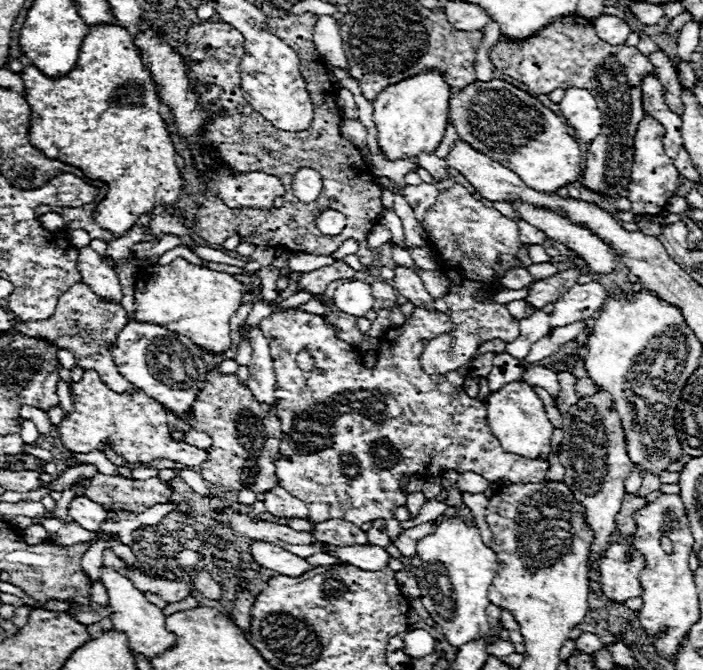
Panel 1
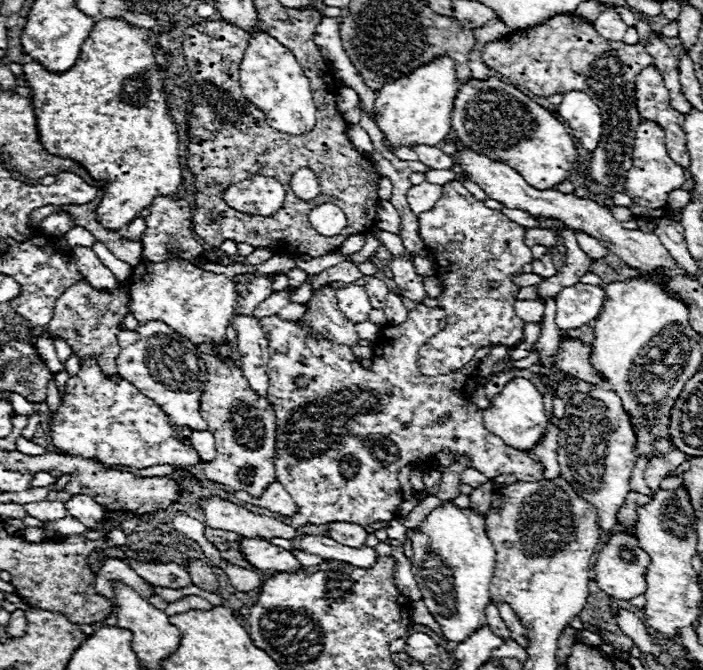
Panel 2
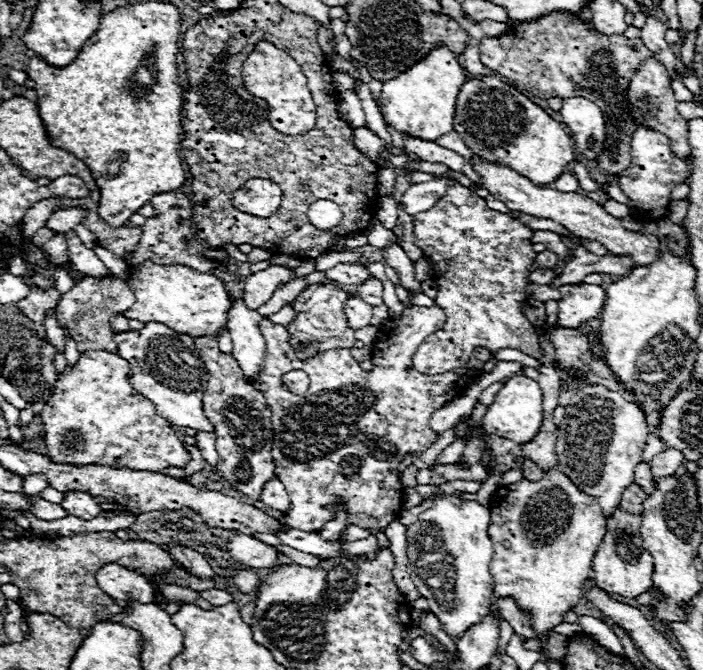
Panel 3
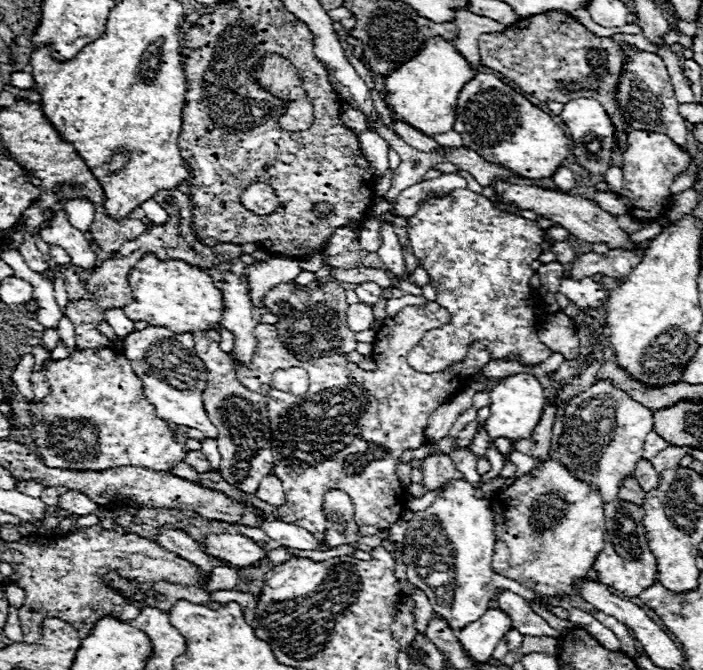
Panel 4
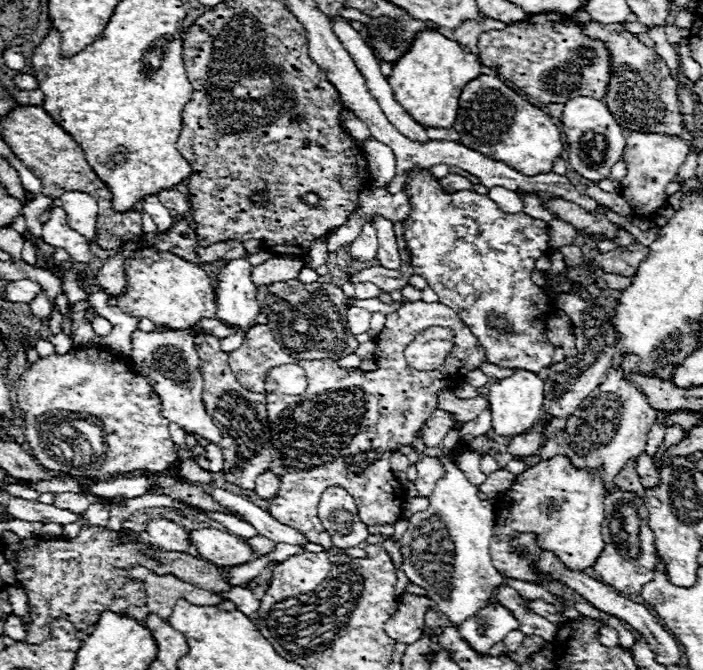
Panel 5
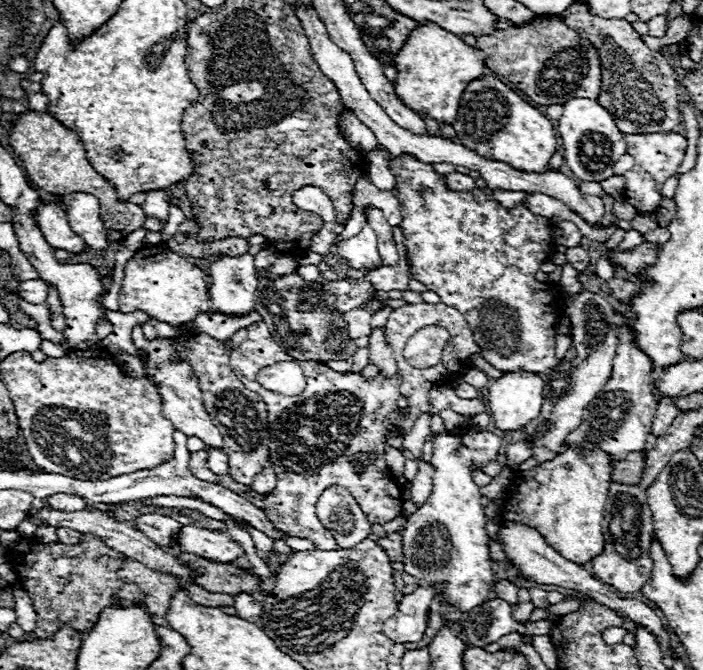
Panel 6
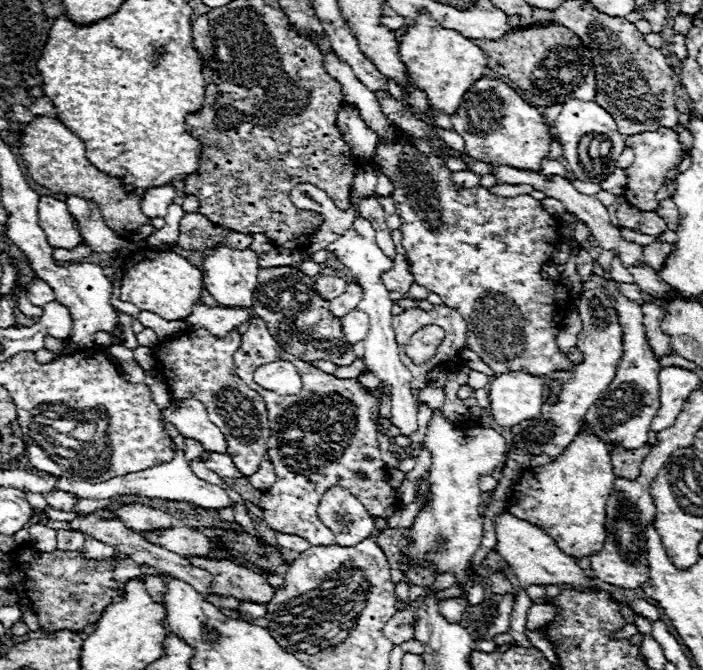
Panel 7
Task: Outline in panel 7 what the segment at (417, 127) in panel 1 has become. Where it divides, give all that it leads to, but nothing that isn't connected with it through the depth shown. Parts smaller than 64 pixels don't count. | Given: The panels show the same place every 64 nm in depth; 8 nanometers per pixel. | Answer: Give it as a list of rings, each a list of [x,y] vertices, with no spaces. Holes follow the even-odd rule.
[[[426,10],[418,14],[416,22],[400,38],[400,58],[406,64],[412,80],[416,80],[422,90],[426,90],[430,106],[436,112],[444,110],[454,114],[464,92],[482,76],[492,76],[492,72],[486,68],[486,56],[478,48],[476,40],[466,38],[456,30],[442,28],[442,24],[436,22]]]

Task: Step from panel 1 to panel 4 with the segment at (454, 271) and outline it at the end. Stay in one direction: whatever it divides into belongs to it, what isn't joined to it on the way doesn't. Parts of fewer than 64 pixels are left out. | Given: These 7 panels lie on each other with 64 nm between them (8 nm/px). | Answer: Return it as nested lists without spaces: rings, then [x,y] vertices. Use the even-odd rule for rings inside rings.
[[[468,188],[454,190],[454,192],[446,194],[446,196],[438,196],[438,198],[432,196],[432,198],[428,198],[418,208],[418,212],[412,218],[408,218],[408,244],[410,244],[410,248],[414,252],[414,256],[418,258],[418,264],[428,272],[430,282],[434,282],[432,286],[434,286],[434,290],[438,294],[436,302],[442,304],[448,312],[452,312],[452,322],[445,325],[445,328],[434,328],[432,332],[426,332],[424,338],[420,340],[420,344],[416,344],[416,348],[412,348],[412,352],[408,352],[408,364],[412,364],[412,368],[416,368],[418,372],[426,372],[426,374],[430,374],[430,372],[442,372],[446,366],[450,366],[450,364],[454,364],[454,362],[458,362],[458,360],[462,360],[466,356],[466,344],[470,344],[470,342],[484,344],[486,350],[490,352],[492,360],[508,360],[508,356],[516,356],[522,366],[536,366],[536,364],[548,360],[550,354],[552,354],[552,350],[546,344],[542,344],[540,338],[538,338],[538,312],[536,310],[542,306],[542,300],[536,300],[536,292],[530,286],[530,278],[532,278],[532,266],[530,264],[534,260],[538,260],[538,256],[542,252],[542,242],[544,242],[544,230],[538,226],[536,220],[526,220],[522,216],[506,214],[506,212],[498,210],[494,206],[494,202],[490,202],[486,196],[476,194],[476,192],[468,190]]]

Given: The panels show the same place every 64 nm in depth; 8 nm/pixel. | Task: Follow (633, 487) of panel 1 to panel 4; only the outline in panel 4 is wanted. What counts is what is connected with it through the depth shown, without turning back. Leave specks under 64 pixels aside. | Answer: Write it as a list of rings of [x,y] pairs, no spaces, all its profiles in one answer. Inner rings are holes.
[[[654,430],[648,434],[648,440],[644,442],[644,458],[652,460],[660,450],[664,450],[668,446],[668,442],[664,438],[660,438],[660,434],[656,434]]]

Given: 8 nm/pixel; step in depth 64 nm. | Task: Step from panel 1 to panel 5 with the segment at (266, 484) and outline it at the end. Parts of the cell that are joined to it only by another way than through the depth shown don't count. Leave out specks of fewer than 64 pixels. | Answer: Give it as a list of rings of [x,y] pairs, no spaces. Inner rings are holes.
[[[198,334],[194,338],[194,346],[196,346],[198,358],[200,358],[200,372],[204,376],[204,406],[206,406],[208,416],[212,416],[214,424],[222,432],[222,442],[218,446],[224,454],[224,476],[226,476],[228,482],[232,482],[240,488],[254,490],[256,478],[262,472],[266,472],[270,468],[270,462],[272,462],[272,456],[270,456],[270,424],[268,424],[268,418],[266,418],[266,398],[258,392],[246,390],[236,380],[236,376],[232,374],[232,370],[228,366],[228,354],[220,350],[220,340],[218,338],[214,338],[210,334]]]

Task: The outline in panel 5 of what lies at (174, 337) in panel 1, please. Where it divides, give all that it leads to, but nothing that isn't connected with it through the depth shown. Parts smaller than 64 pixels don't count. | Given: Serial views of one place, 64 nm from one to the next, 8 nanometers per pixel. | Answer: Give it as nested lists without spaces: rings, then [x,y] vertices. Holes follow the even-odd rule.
[[[136,330],[132,334],[132,352],[130,358],[134,360],[134,364],[138,366],[138,374],[144,376],[148,380],[148,384],[152,384],[154,392],[160,396],[162,402],[162,416],[168,418],[170,422],[178,424],[184,432],[188,434],[198,434],[200,438],[206,438],[212,444],[218,444],[222,440],[220,430],[214,426],[212,418],[206,414],[204,402],[202,402],[202,374],[200,374],[200,360],[198,354],[194,350],[194,332],[192,330],[170,330],[170,332],[142,332]]]

